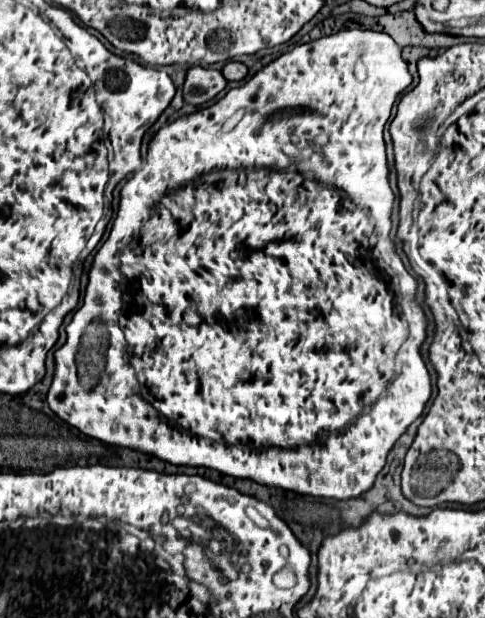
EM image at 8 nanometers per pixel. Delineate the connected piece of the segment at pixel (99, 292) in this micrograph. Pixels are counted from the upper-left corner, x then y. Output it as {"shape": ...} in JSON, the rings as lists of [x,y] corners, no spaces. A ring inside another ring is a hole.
{"shape":[[[357,28],[357,30],[341,30],[341,32],[337,32],[337,34],[331,34],[331,36],[323,36],[323,38],[319,38],[319,40],[313,40],[313,42],[307,42],[307,44],[301,44],[301,46],[297,46],[297,48],[293,48],[291,52],[287,52],[287,54],[283,54],[283,56],[279,56],[277,60],[273,60],[271,64],[267,64],[265,68],[261,68],[249,82],[245,82],[243,86],[237,86],[237,88],[231,88],[221,100],[217,100],[213,106],[209,106],[209,108],[201,108],[201,110],[197,110],[197,112],[193,112],[193,114],[187,114],[187,116],[181,116],[181,118],[177,118],[175,122],[171,122],[171,124],[165,124],[155,136],[153,136],[153,140],[151,140],[151,144],[149,144],[149,152],[147,152],[147,160],[145,160],[145,166],[123,186],[123,190],[121,190],[121,204],[119,204],[119,210],[117,210],[117,218],[115,218],[115,222],[113,222],[113,228],[111,228],[111,234],[109,234],[109,238],[107,238],[107,242],[99,248],[99,252],[95,254],[95,258],[93,258],[93,264],[91,264],[91,270],[89,270],[89,284],[87,284],[87,288],[85,288],[85,298],[83,298],[83,306],[73,314],[73,320],[71,320],[71,324],[65,328],[67,330],[67,342],[59,348],[59,350],[55,350],[55,376],[53,376],[53,382],[51,382],[51,388],[49,388],[49,392],[47,392],[47,404],[49,404],[49,408],[63,420],[63,422],[67,422],[69,426],[73,426],[73,428],[77,428],[81,434],[85,434],[85,436],[89,436],[89,438],[95,438],[95,440],[99,440],[99,442],[103,442],[103,444],[109,444],[109,446],[117,446],[117,448],[129,448],[129,450],[139,450],[139,452],[143,452],[143,454],[149,454],[149,456],[155,456],[155,458],[159,458],[159,460],[165,460],[165,462],[169,462],[169,464],[175,464],[175,466],[195,466],[195,468],[199,468],[199,466],[203,466],[203,468],[211,468],[211,470],[217,470],[217,472],[221,472],[221,474],[227,474],[227,476],[233,476],[233,478],[249,478],[249,480],[253,480],[253,482],[257,482],[257,484],[263,484],[263,486],[269,486],[269,488],[281,488],[281,490],[287,490],[287,492],[295,492],[295,494],[303,494],[303,496],[315,496],[315,498],[335,498],[335,500],[349,500],[349,498],[359,498],[363,492],[367,492],[371,486],[373,486],[373,482],[375,482],[375,478],[377,478],[377,474],[383,470],[383,466],[385,466],[385,460],[387,460],[387,454],[389,454],[389,450],[393,448],[393,444],[399,440],[399,436],[423,414],[423,410],[425,410],[425,404],[429,402],[429,398],[431,398],[431,376],[429,376],[429,370],[427,370],[427,366],[425,366],[425,362],[423,362],[423,358],[421,358],[421,344],[423,344],[423,340],[425,340],[425,330],[427,330],[427,318],[425,318],[425,314],[423,314],[423,310],[421,310],[421,306],[415,302],[415,298],[417,298],[417,280],[405,270],[405,266],[403,266],[403,262],[401,262],[401,258],[399,258],[399,254],[397,254],[397,250],[395,250],[395,244],[393,244],[393,240],[389,238],[389,232],[391,232],[391,212],[393,212],[393,200],[395,200],[395,194],[393,194],[393,190],[391,190],[391,184],[389,184],[389,166],[387,166],[387,152],[385,152],[385,140],[383,140],[383,130],[385,130],[385,124],[387,124],[387,120],[389,120],[389,116],[391,116],[391,108],[393,108],[393,104],[395,104],[395,100],[397,100],[397,96],[405,90],[405,88],[409,88],[411,86],[411,82],[413,82],[413,76],[409,74],[409,68],[407,68],[407,64],[403,62],[403,58],[401,58],[401,46],[391,38],[391,36],[387,36],[385,32],[375,32],[375,30],[361,30],[361,28]],[[357,60],[361,60],[365,66],[367,66],[367,78],[363,80],[363,82],[359,82],[359,80],[355,80],[355,74],[353,74],[353,68],[355,68],[355,64],[357,64]],[[233,114],[243,114],[243,118],[233,126],[233,128],[227,128],[227,122],[231,120],[231,116]],[[295,134],[299,134],[299,140],[303,140],[309,148],[311,148],[311,152],[309,152],[309,156],[307,158],[295,158],[295,156],[287,156],[285,152],[283,152],[283,144],[287,144],[287,140],[291,140]],[[239,166],[277,166],[277,168],[239,168]],[[363,216],[367,216],[367,222],[359,222],[359,218],[363,218]],[[123,300],[125,300],[125,318],[127,318],[127,322],[125,322],[125,326],[127,326],[127,342],[123,342],[123,330],[119,328],[119,324],[115,322],[115,318],[119,318],[119,310],[123,310]],[[397,352],[399,352],[399,374],[397,374],[397,370],[395,370],[395,356],[397,356]],[[135,376],[137,376],[137,382],[139,382],[139,388],[141,388],[141,396],[171,424],[171,426],[167,426],[167,422],[163,422],[163,418],[159,418],[159,414],[155,414],[155,410],[151,410],[151,406],[147,406],[147,402],[143,402],[143,398],[139,398],[139,390],[135,390]]]}

